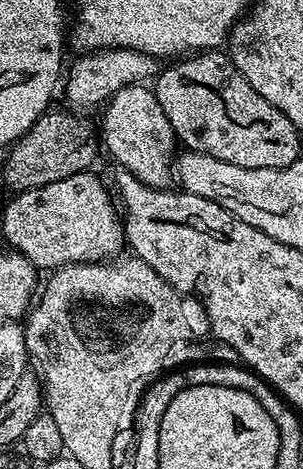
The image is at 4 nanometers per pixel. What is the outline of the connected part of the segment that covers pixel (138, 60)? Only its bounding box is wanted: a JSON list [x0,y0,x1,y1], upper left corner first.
[64,47,160,113]

